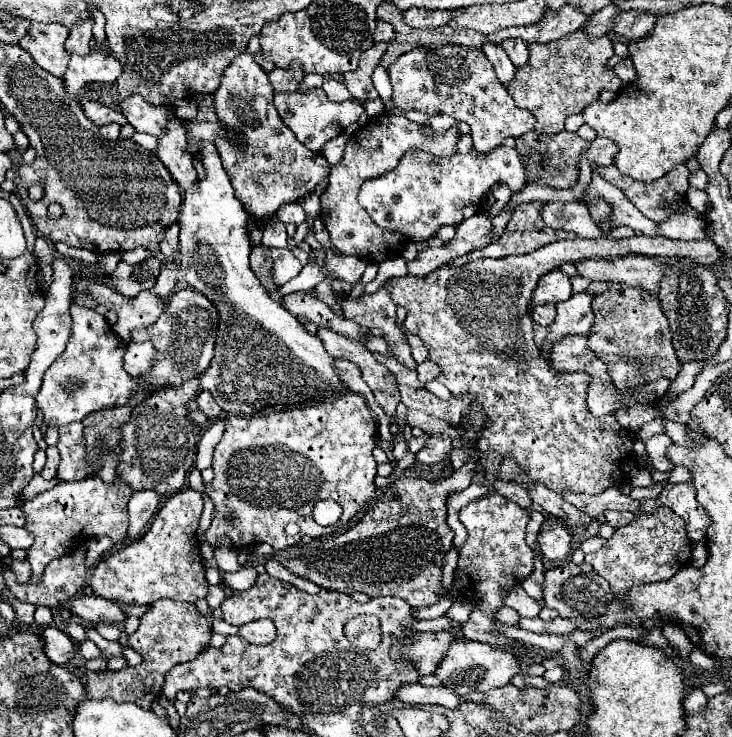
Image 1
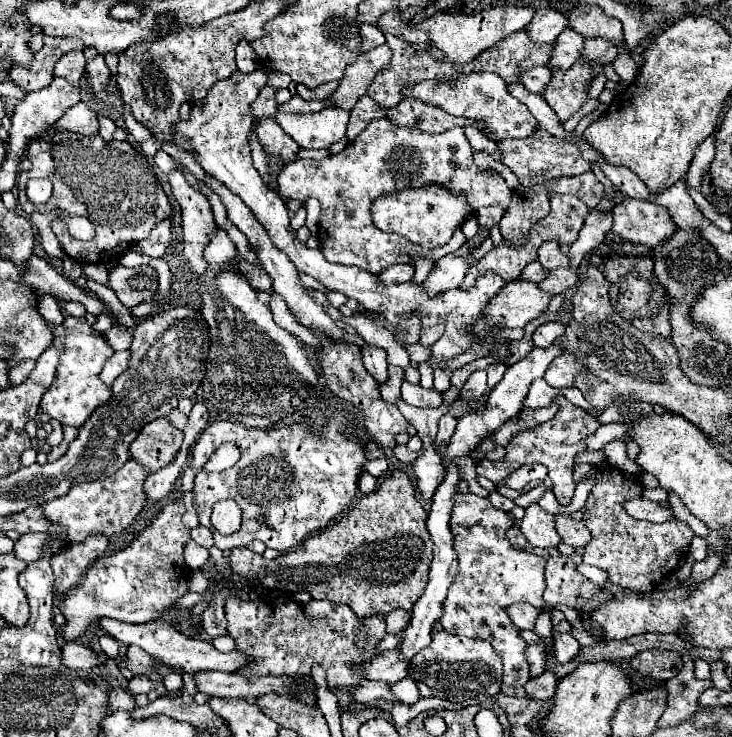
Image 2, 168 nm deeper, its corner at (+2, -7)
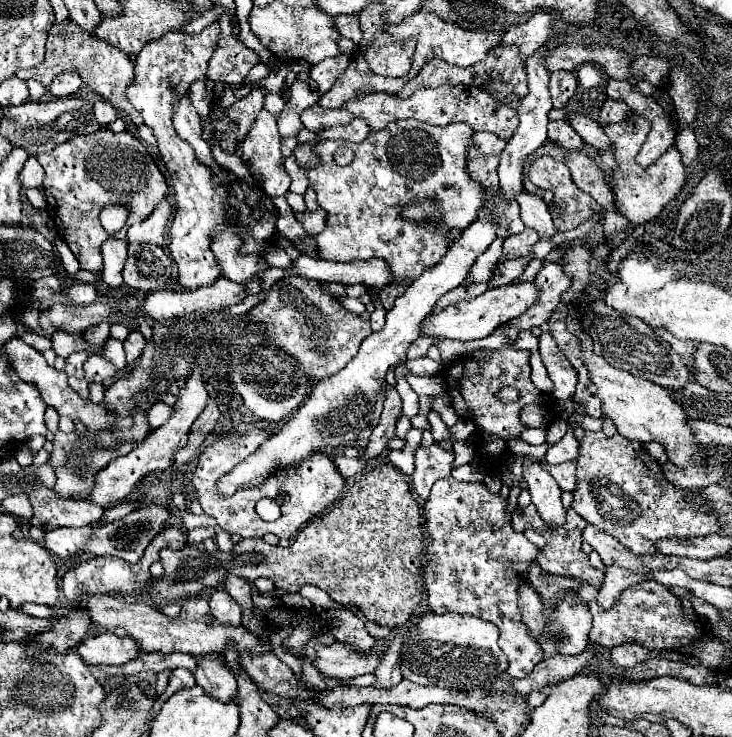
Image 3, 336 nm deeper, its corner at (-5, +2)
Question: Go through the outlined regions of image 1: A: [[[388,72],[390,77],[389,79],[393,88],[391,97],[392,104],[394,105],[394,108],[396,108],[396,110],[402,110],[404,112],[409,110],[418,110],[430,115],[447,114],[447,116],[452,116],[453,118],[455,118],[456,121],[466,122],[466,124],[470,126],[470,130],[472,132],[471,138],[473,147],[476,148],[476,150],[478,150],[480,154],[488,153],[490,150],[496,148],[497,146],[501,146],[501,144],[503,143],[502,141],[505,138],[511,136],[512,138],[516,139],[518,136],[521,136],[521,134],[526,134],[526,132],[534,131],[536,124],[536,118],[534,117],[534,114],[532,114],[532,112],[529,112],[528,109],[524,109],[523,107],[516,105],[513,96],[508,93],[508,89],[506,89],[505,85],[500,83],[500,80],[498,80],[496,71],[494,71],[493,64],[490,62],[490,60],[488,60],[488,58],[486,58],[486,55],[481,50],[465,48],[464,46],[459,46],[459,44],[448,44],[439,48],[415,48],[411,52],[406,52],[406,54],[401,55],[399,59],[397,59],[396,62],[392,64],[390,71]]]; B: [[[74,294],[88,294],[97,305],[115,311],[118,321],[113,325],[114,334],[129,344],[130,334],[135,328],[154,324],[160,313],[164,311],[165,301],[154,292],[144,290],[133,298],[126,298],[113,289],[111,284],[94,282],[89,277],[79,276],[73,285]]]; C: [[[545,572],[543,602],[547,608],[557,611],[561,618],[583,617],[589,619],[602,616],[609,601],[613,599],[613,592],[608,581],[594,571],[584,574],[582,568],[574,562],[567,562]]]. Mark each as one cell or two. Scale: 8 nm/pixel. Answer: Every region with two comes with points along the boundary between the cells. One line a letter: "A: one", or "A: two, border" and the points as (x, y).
A: one
B: one
C: one

